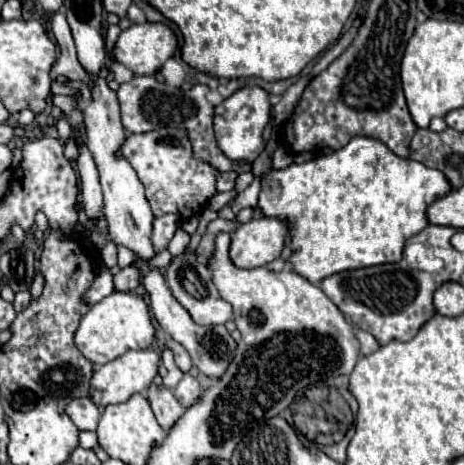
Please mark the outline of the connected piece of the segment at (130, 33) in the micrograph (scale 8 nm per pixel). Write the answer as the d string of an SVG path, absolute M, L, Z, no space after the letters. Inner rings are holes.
M144 22L122 30L112 54L116 62L128 66L134 74L150 76L174 54L176 44L178 40L168 26L160 22Z

